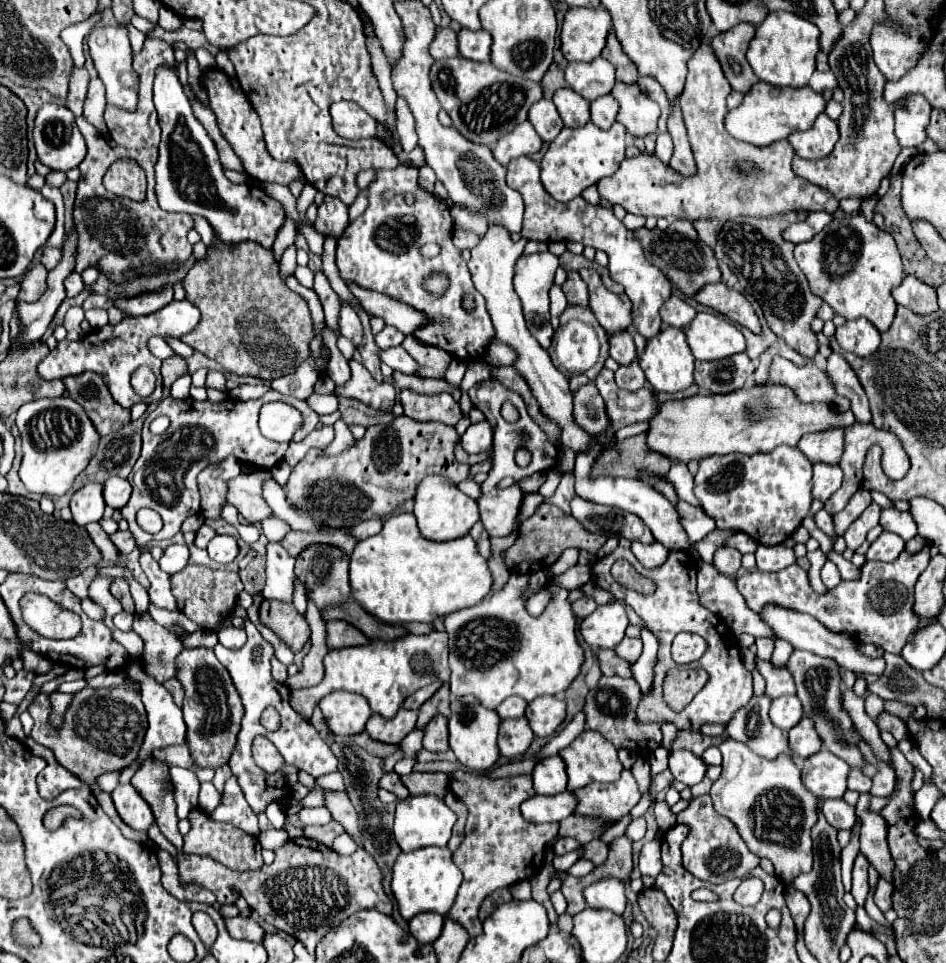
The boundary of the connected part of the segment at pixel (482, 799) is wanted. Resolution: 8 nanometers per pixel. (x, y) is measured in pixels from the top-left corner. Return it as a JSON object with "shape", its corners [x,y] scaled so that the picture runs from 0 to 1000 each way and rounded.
{"shape":[[[478,801],[474,803],[474,809],[476,821],[493,834],[497,846],[493,853],[493,869],[478,890],[482,900],[488,904],[490,915],[471,952],[478,952],[497,969],[497,973],[503,973],[510,967],[510,958],[505,954],[510,936],[529,921],[539,921],[564,911],[573,902],[577,880],[590,867],[590,857],[564,857],[552,848],[550,834],[556,828],[567,826],[560,805],[520,809],[507,803]]]}

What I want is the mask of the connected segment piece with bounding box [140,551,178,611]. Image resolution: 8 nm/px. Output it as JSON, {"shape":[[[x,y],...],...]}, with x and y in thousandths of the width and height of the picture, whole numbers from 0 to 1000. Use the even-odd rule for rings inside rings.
{"shape":[[[152,572],[148,576],[148,589],[150,593],[154,595],[154,599],[159,601],[161,610],[156,612],[159,616],[159,624],[171,632],[178,632],[178,634],[186,634],[186,622],[180,614],[180,597],[173,595],[169,589],[167,589],[167,583],[161,580],[161,576],[156,572]]]}

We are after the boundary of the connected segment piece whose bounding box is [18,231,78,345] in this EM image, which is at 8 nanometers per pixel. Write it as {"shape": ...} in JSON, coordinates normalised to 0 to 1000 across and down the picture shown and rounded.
{"shape":[[[76,240],[70,250],[66,252],[66,269],[63,273],[51,283],[51,300],[49,304],[36,313],[36,315],[19,315],[21,327],[23,327],[23,348],[21,354],[25,358],[36,356],[38,352],[42,352],[51,337],[55,335],[63,315],[70,310],[70,298],[68,298],[68,290],[78,281],[78,273],[80,273],[80,256],[82,256],[82,244],[80,240]]]}

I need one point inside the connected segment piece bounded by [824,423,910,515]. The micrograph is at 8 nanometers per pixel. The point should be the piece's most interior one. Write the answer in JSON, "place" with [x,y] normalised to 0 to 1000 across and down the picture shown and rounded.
{"place":[908,455]}

